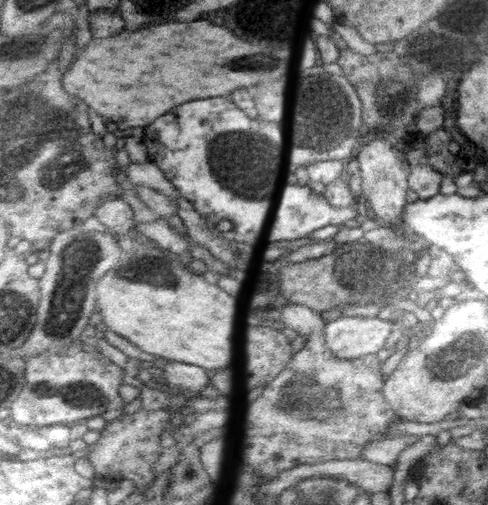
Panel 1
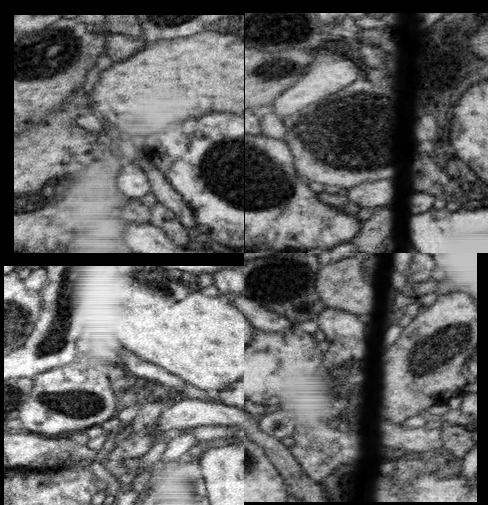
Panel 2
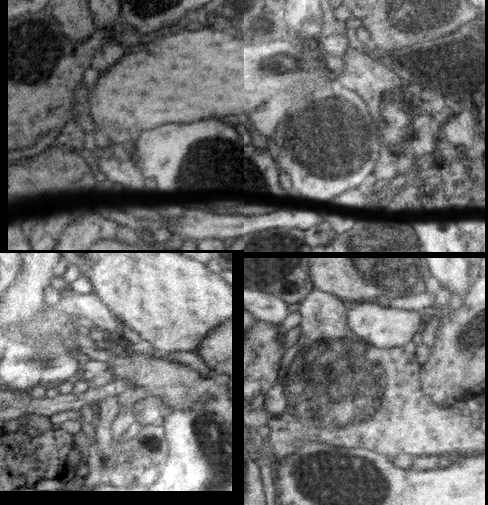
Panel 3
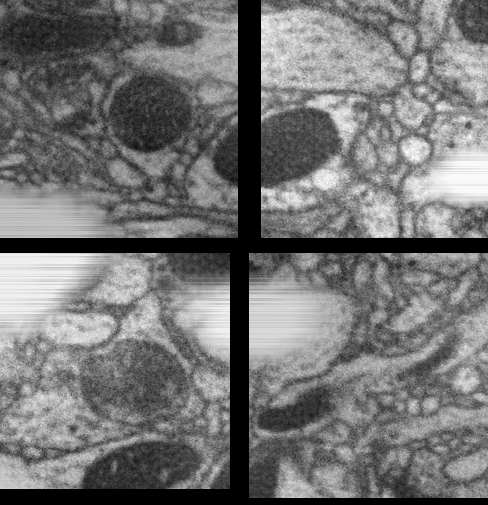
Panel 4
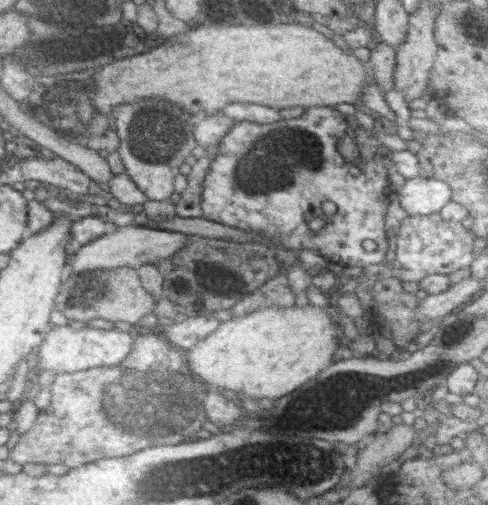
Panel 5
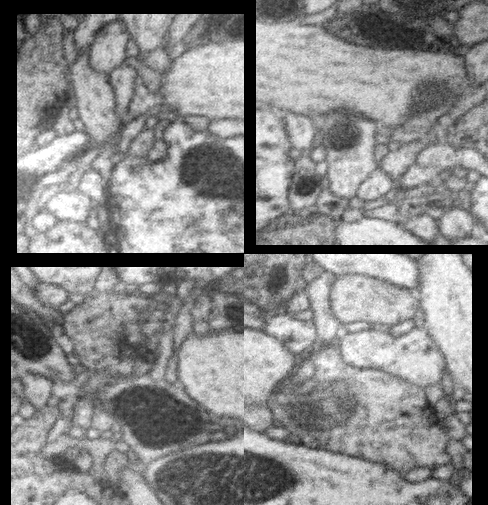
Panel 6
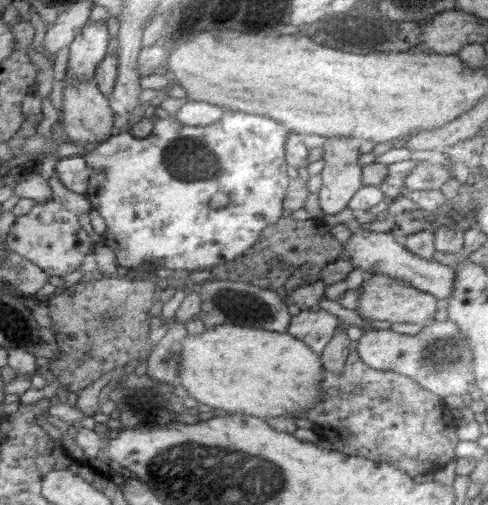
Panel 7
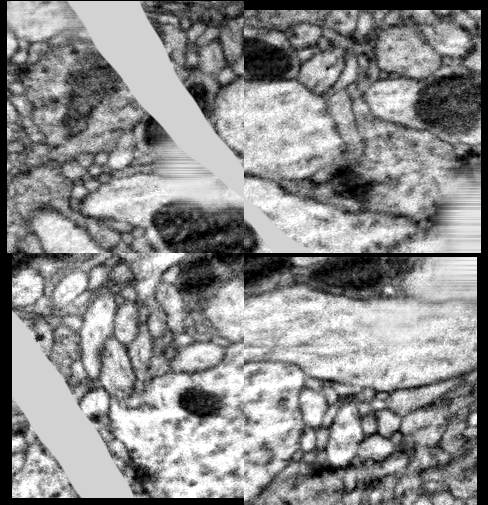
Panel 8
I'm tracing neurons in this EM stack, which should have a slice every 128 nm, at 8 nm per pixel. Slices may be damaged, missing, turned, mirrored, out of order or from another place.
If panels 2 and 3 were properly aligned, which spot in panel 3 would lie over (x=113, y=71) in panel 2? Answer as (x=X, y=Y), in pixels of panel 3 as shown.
(x=92, y=72)

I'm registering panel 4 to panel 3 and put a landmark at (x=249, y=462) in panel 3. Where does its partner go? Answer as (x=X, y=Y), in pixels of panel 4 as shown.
(x=219, y=456)

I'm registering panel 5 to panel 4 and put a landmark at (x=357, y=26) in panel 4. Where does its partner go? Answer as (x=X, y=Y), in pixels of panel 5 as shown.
(x=341, y=41)

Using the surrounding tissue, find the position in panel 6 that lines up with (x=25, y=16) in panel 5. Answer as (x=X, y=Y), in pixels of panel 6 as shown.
(x=473, y=8)

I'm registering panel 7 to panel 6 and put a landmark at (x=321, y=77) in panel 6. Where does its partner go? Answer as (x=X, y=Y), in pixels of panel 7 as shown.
(x=310, y=85)

